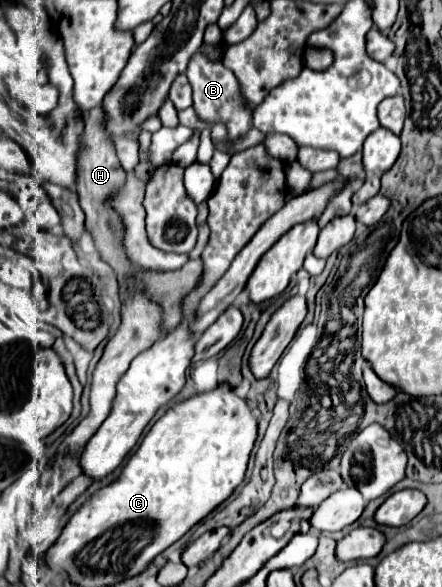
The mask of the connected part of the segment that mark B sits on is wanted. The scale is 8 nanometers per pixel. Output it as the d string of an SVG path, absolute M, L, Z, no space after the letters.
M196 53L186 69L186 77L192 85L192 107L196 111L196 117L206 123L224 123L230 139L244 137L252 127L252 107L242 95L240 83L236 81L236 75L224 67L222 63L212 63L202 53Z

